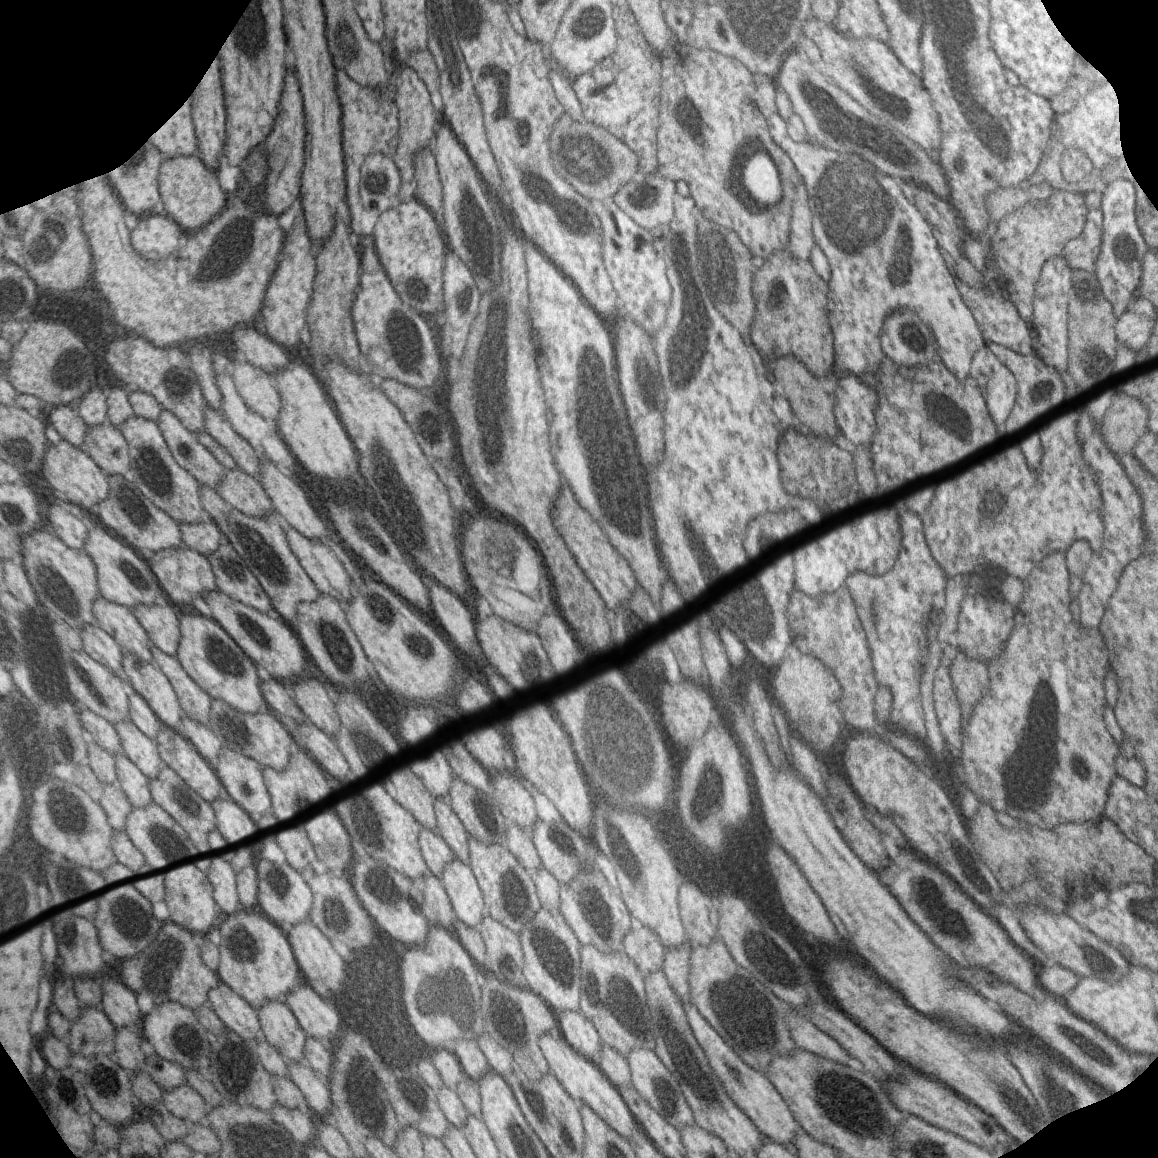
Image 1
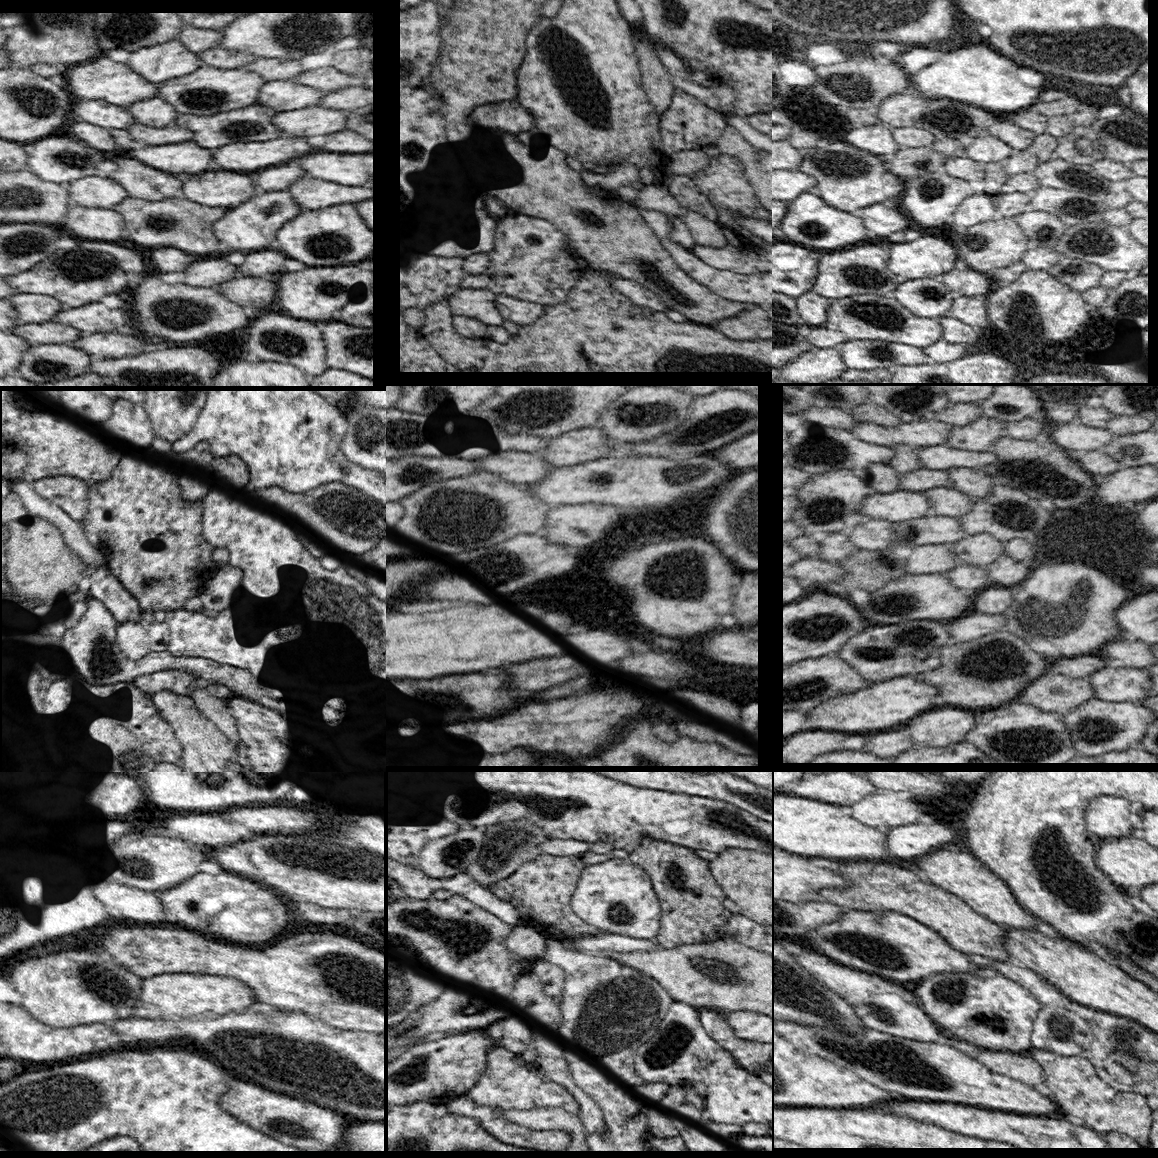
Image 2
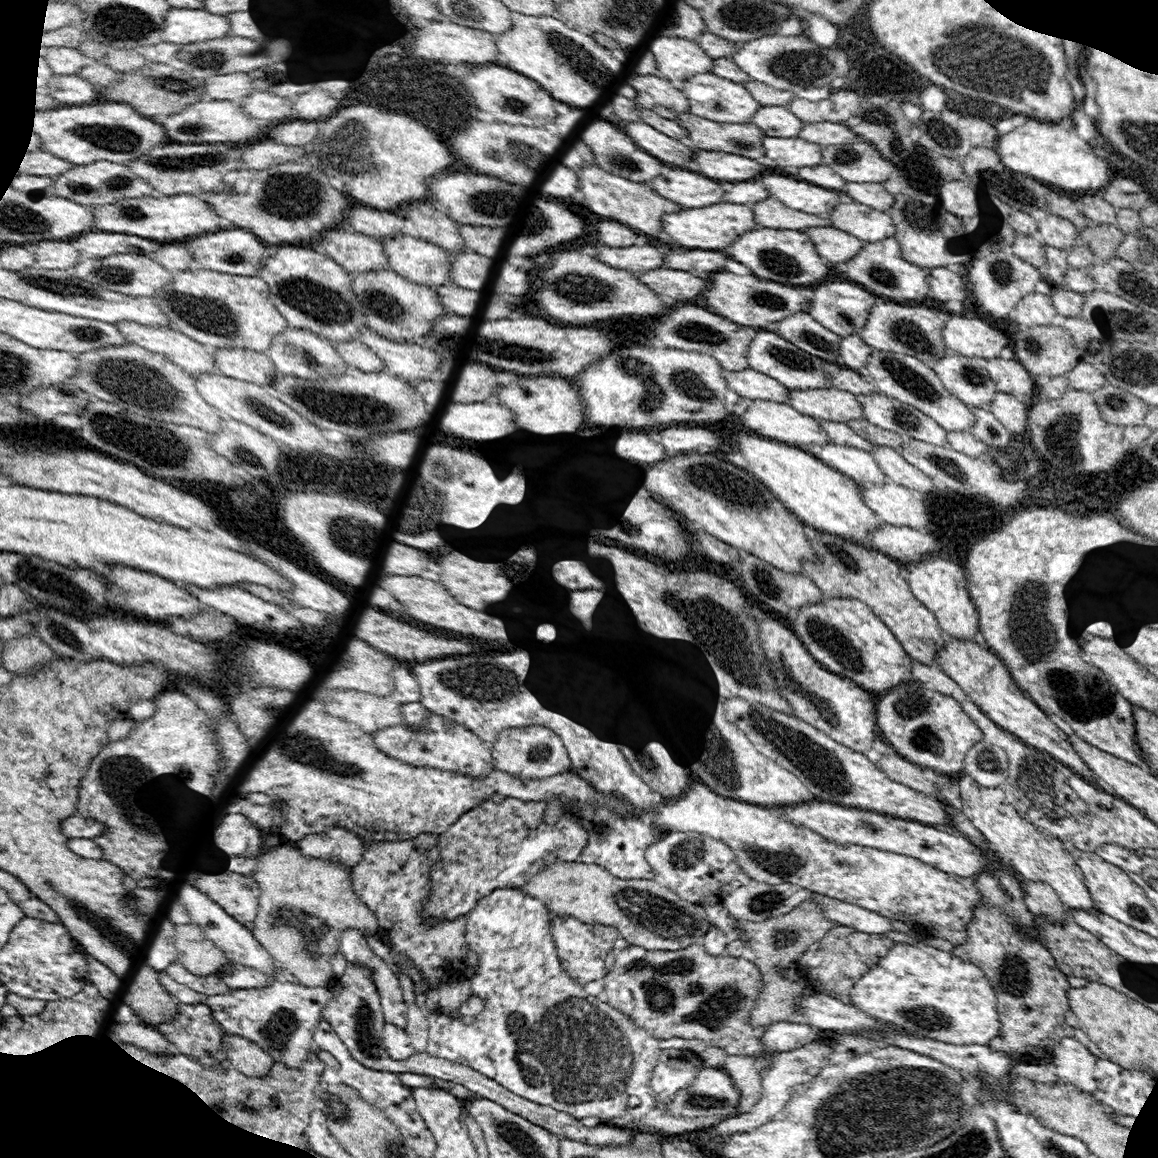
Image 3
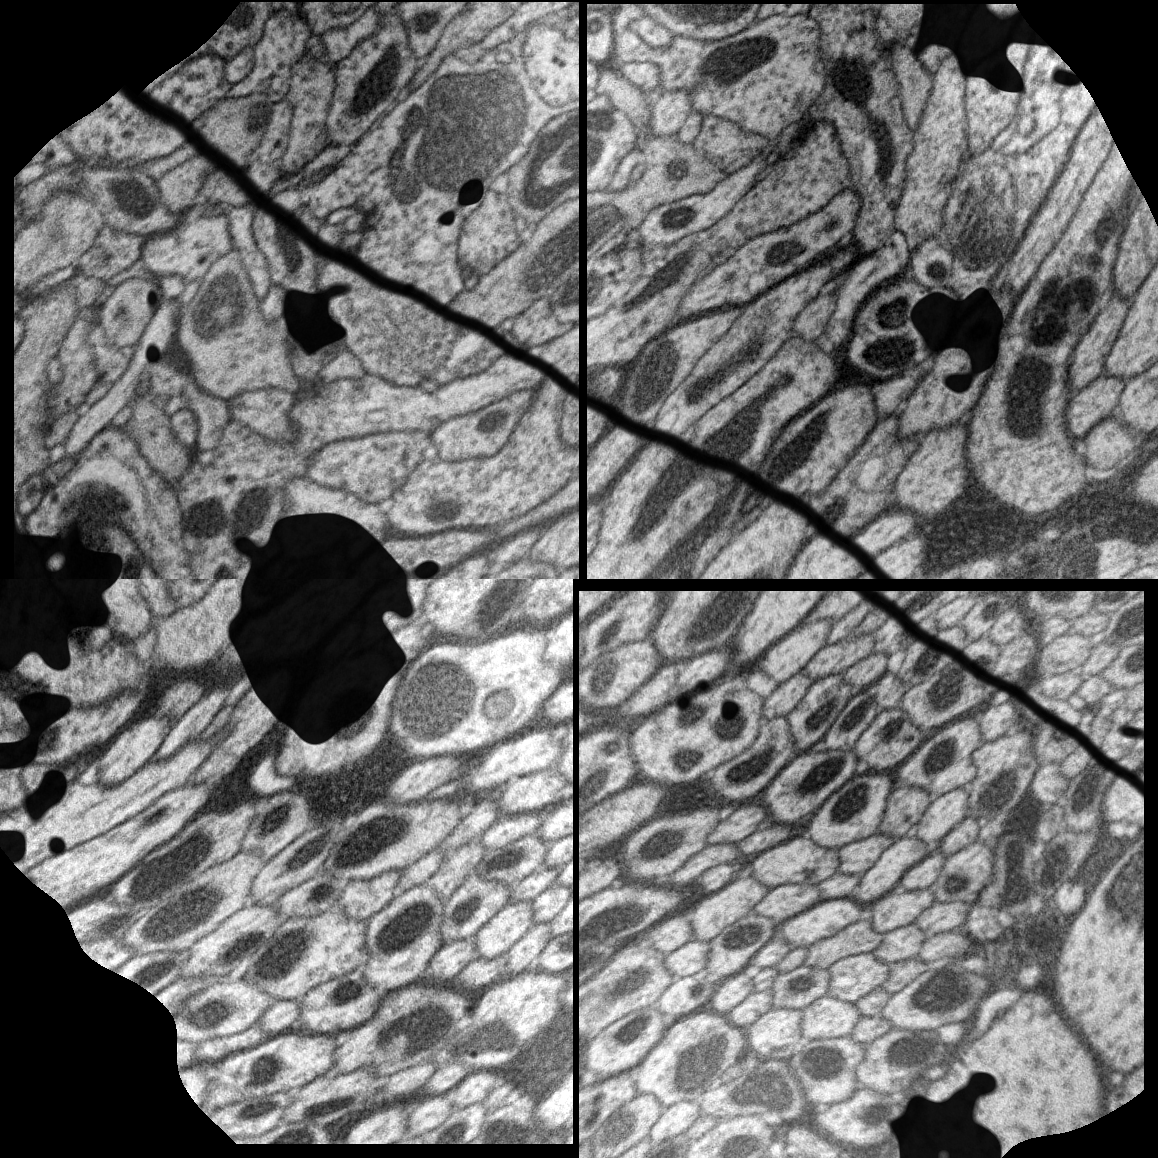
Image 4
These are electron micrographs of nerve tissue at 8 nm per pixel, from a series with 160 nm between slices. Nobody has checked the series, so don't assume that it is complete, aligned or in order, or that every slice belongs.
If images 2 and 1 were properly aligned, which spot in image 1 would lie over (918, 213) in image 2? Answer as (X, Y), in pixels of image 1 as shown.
(48, 510)

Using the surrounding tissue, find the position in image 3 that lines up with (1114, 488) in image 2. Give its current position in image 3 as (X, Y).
(457, 40)

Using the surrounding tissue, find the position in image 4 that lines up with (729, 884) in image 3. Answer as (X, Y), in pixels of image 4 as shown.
(642, 251)

